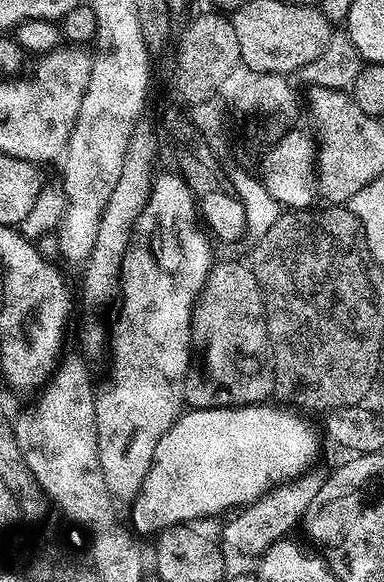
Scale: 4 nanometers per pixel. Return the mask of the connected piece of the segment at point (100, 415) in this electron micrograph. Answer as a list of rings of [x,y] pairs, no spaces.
[[[178,173],[172,175],[154,176],[151,185],[151,196],[147,204],[135,221],[134,231],[131,234],[125,253],[123,254],[123,264],[119,273],[119,295],[123,304],[119,307],[119,316],[115,319],[115,328],[109,331],[109,351],[111,347],[111,368],[107,371],[107,380],[98,384],[95,392],[95,420],[97,421],[97,453],[101,457],[101,473],[105,473],[105,485],[111,490],[112,496],[116,500],[129,499],[144,488],[147,482],[147,474],[153,461],[153,453],[157,449],[157,441],[179,418],[185,407],[183,398],[183,382],[187,376],[187,371],[191,367],[193,358],[193,348],[191,345],[191,319],[194,318],[197,310],[199,296],[203,293],[203,286],[207,280],[207,274],[212,269],[213,258],[211,259],[211,247],[207,244],[208,236],[204,228],[197,222],[197,202],[192,195],[189,185],[186,184],[182,176]]]

